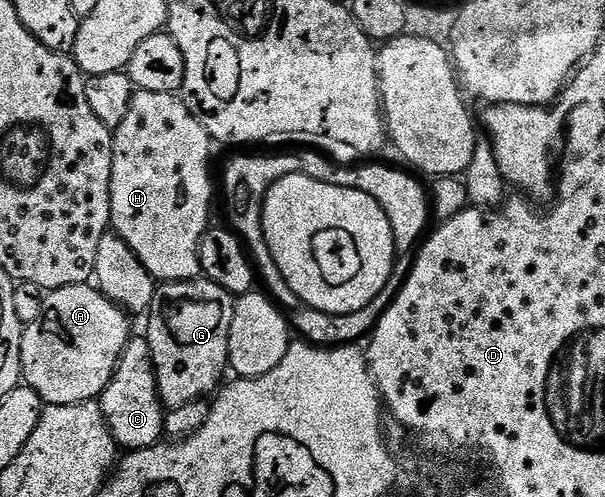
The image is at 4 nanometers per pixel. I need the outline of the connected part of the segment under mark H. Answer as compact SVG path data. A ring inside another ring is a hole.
M154 91L133 92L130 111L126 111L126 119L114 131L112 139L112 178L110 179L110 211L112 212L111 228L138 255L142 267L150 271L157 282L194 281L201 276L200 271L200 240L210 228L208 212L212 209L212 177L208 174L208 160L212 157L214 142L207 131L194 119L194 115L185 107L183 100L174 93L155 93Z

